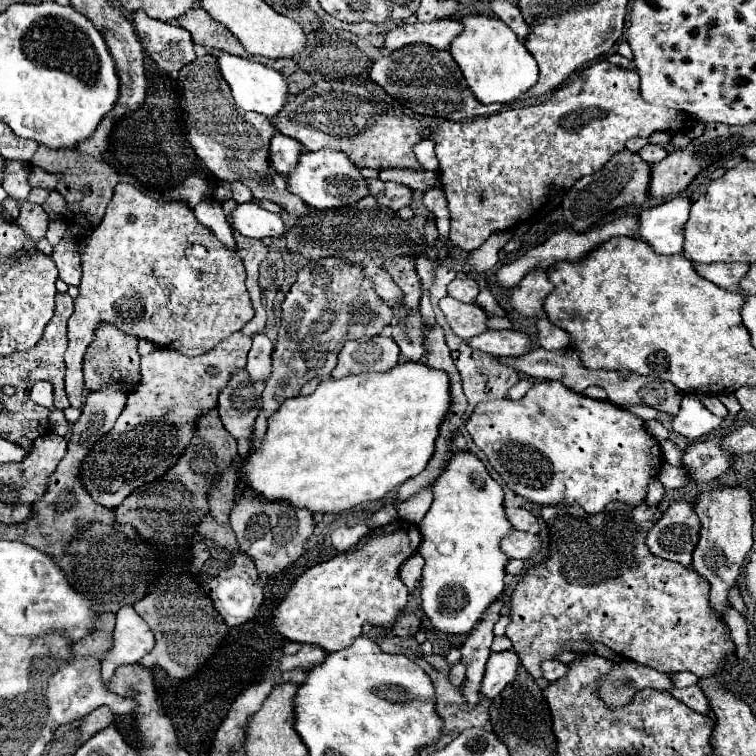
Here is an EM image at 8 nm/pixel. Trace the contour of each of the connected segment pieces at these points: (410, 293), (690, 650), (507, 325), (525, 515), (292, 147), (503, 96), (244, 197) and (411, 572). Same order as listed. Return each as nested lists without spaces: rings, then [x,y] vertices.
[[[407,256],[391,258],[391,260],[385,260],[381,264],[381,268],[387,270],[389,276],[395,280],[395,284],[401,288],[401,292],[403,292],[401,304],[407,310],[417,312],[419,310],[419,300],[421,300],[421,282],[417,278],[413,258],[407,258]]]
[[[559,502],[541,506],[539,514],[549,528],[549,556],[529,566],[515,586],[509,606],[511,622],[505,632],[521,664],[535,680],[541,678],[541,662],[563,654],[569,640],[589,638],[589,642],[601,642],[617,656],[651,666],[657,672],[687,670],[699,678],[713,676],[735,654],[731,630],[709,604],[707,580],[691,566],[661,560],[647,550],[645,536],[663,514],[657,506],[641,502],[631,508],[625,502],[609,502],[601,514],[587,514],[577,504]]]
[[[491,317],[487,326],[492,330],[514,329],[514,322],[511,318]]]
[[[507,508],[507,520],[515,530],[523,530],[523,532],[529,532],[529,534],[539,532],[537,518],[523,508]]]
[[[275,134],[269,144],[269,164],[273,166],[275,172],[287,174],[291,166],[295,166],[295,158],[303,152],[303,146],[299,146],[293,138],[287,138],[283,134]]]
[[[475,14],[465,16],[461,24],[463,32],[451,40],[449,52],[459,64],[471,92],[479,98],[479,102],[513,102],[521,96],[521,92],[527,92],[537,82],[539,68],[535,58],[523,46],[523,40],[511,32],[505,22],[493,16]]]
[[[233,182],[231,188],[233,188],[233,200],[237,204],[245,204],[245,202],[251,202],[253,200],[253,194],[247,192],[247,188],[243,188],[241,182]]]
[[[415,552],[413,556],[409,556],[409,558],[401,564],[399,574],[401,574],[403,584],[405,584],[409,590],[413,590],[415,584],[419,582],[419,578],[421,578],[421,570],[423,570],[423,558],[421,558],[419,552]]]

